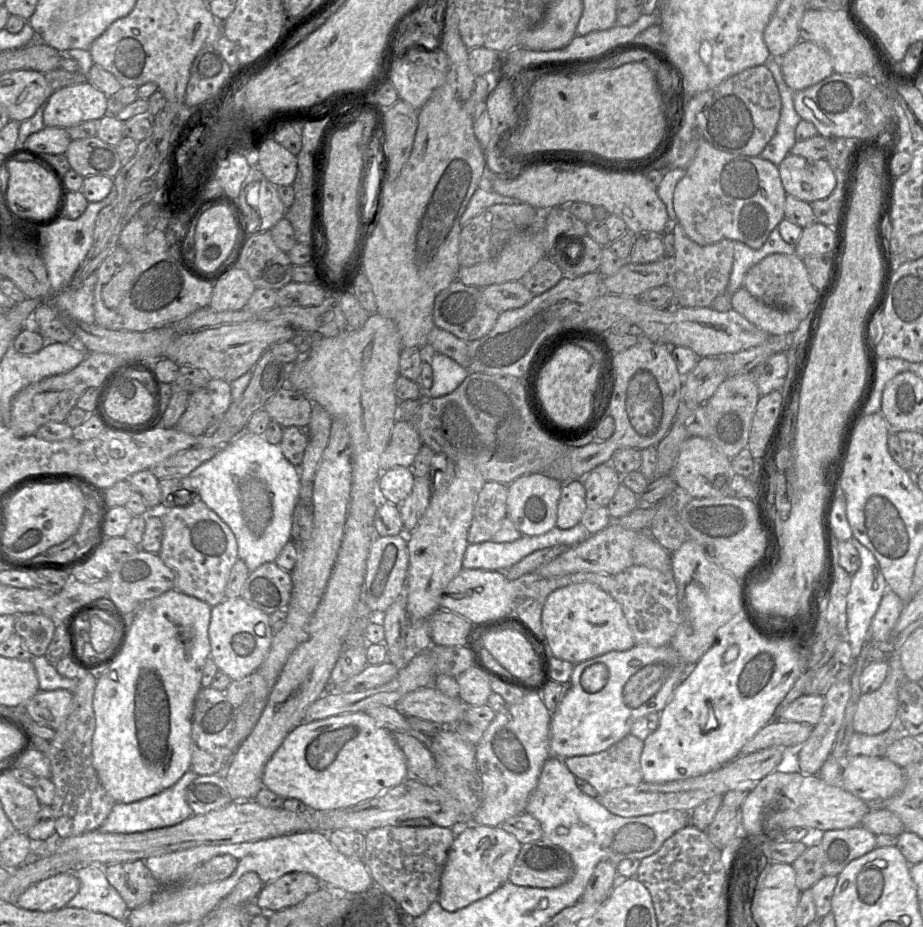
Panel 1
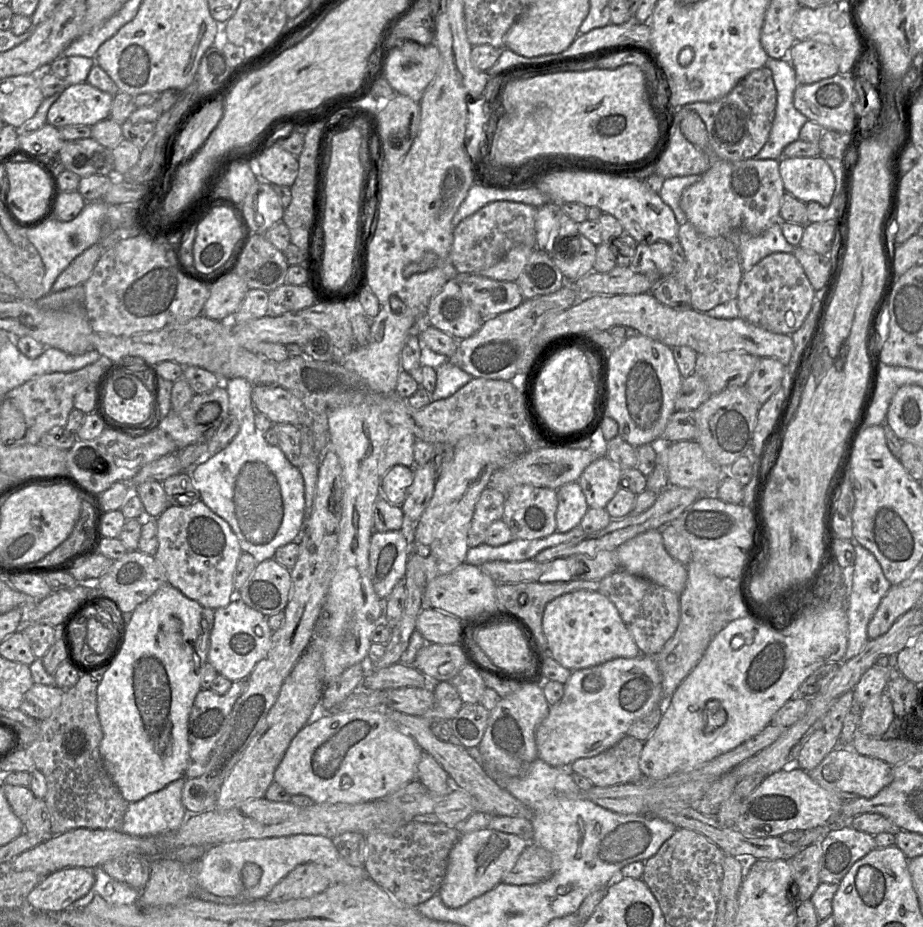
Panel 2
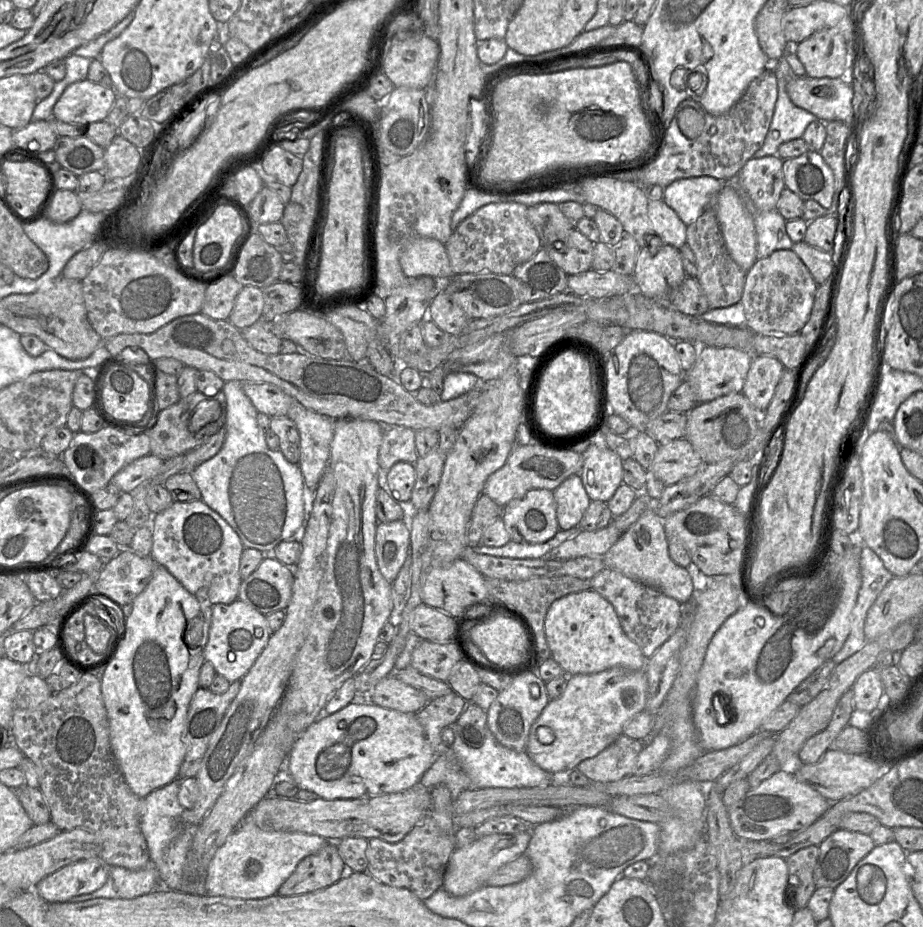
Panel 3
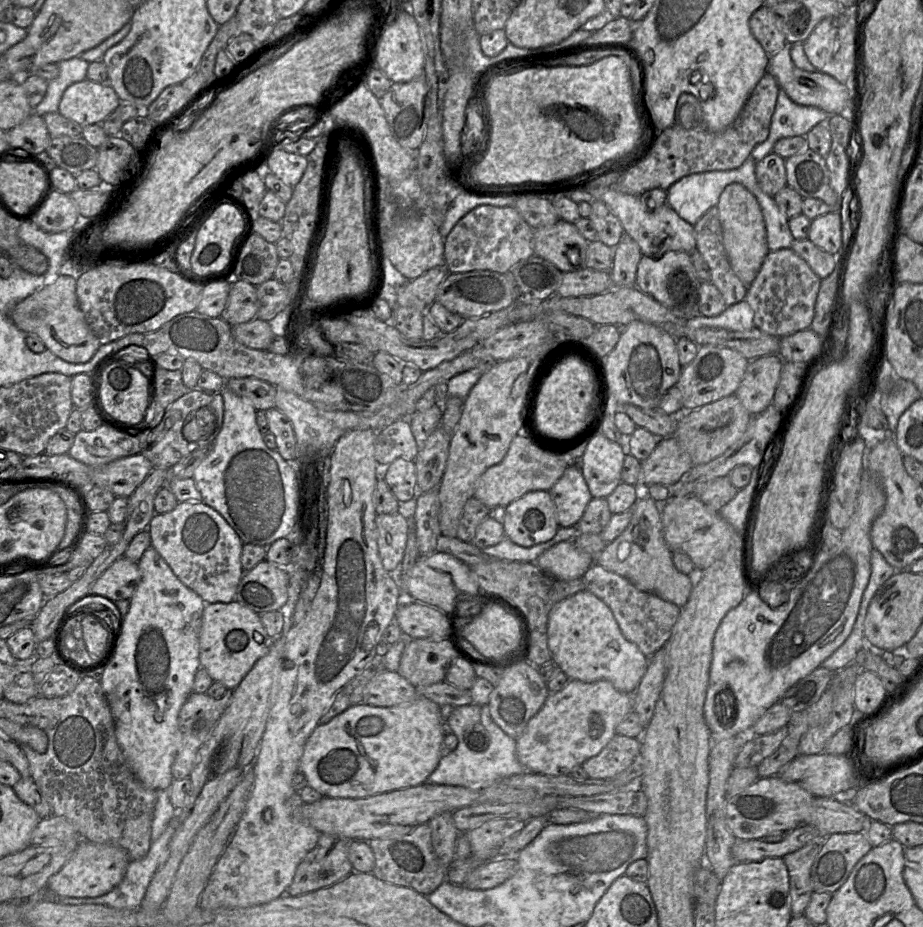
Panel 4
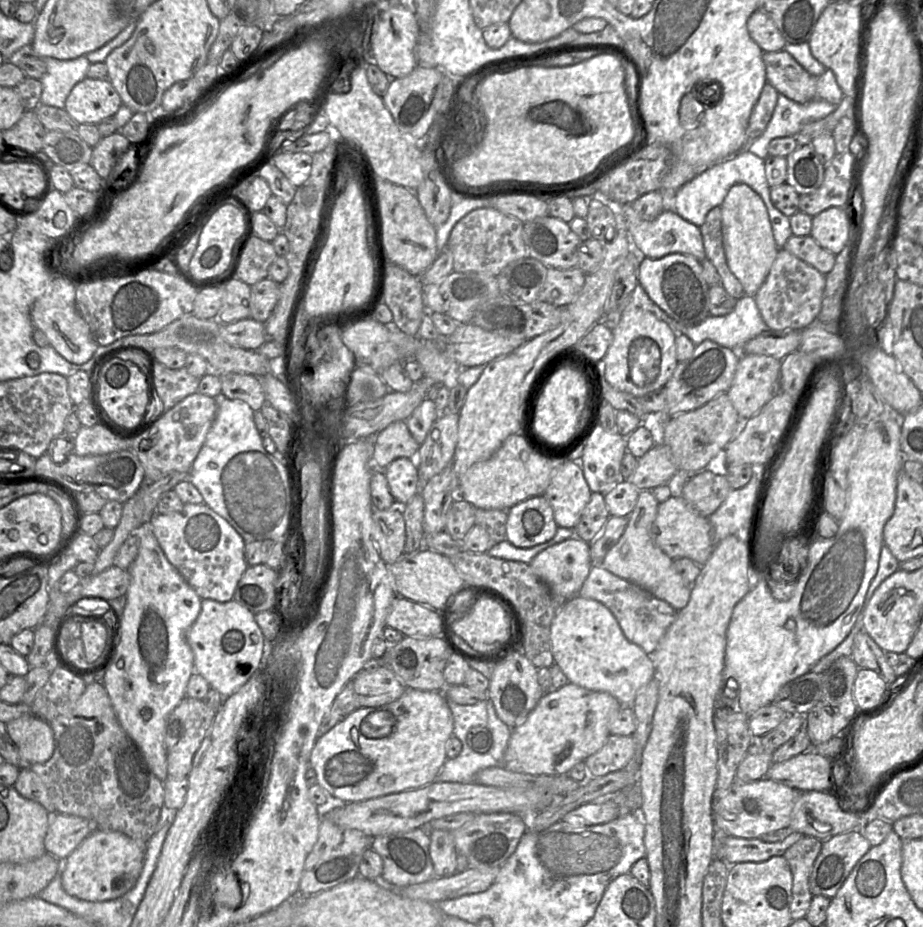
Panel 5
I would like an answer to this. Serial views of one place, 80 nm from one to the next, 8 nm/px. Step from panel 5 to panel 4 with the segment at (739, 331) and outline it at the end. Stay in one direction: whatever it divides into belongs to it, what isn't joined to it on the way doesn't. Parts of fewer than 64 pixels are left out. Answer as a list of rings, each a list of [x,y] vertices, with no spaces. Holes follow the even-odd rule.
[[[746,300],[729,306],[715,317],[698,315],[687,319],[686,325],[694,328],[720,328],[732,331],[745,331],[755,327],[754,313]]]

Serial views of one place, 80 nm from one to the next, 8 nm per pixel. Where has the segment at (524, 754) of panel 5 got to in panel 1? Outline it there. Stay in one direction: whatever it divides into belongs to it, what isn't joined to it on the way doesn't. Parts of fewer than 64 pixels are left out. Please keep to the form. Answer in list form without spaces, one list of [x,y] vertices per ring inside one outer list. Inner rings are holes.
[[[636,644],[634,647],[626,651],[611,651],[604,655],[576,664],[572,671],[569,682],[567,684],[563,684],[564,696],[561,699],[556,710],[551,715],[550,756],[556,756],[561,759],[565,759],[571,756],[596,754],[608,749],[613,744],[617,743],[622,738],[630,734],[630,729],[636,720],[653,712],[660,713],[673,696],[673,693],[677,686],[690,675],[693,665],[695,664],[685,663],[670,645],[652,647],[639,644]]]

